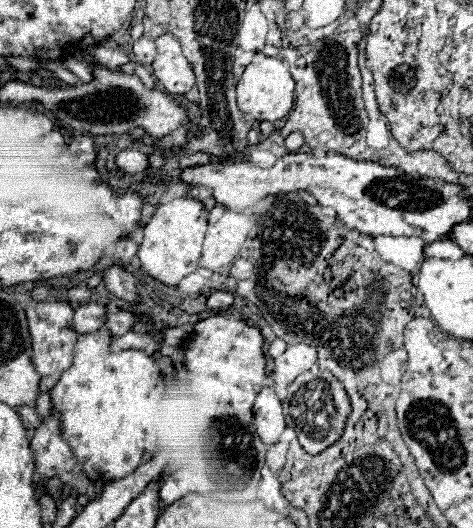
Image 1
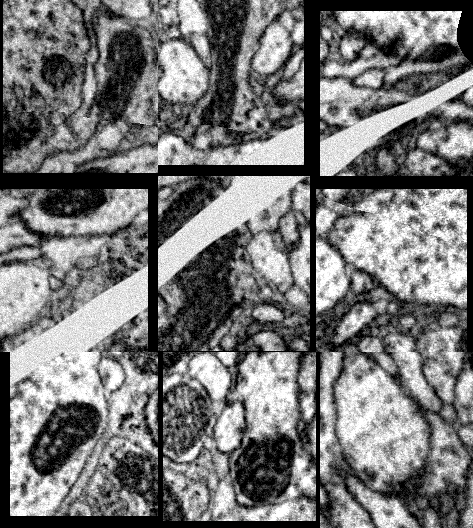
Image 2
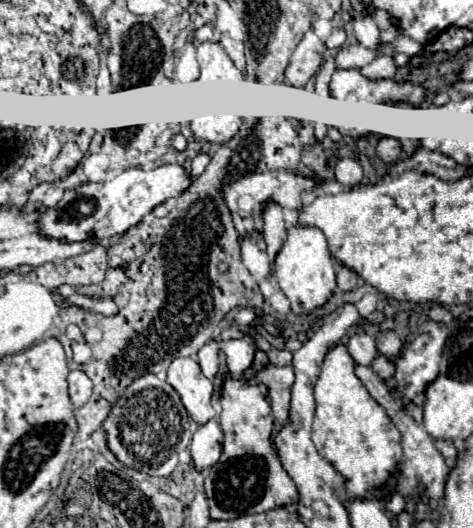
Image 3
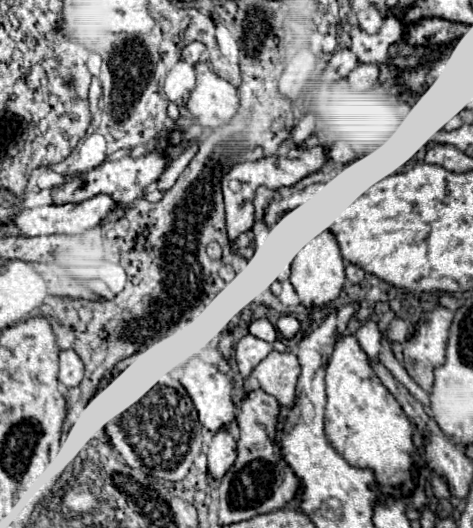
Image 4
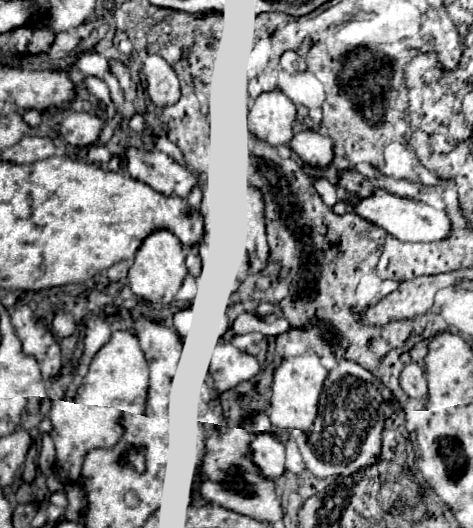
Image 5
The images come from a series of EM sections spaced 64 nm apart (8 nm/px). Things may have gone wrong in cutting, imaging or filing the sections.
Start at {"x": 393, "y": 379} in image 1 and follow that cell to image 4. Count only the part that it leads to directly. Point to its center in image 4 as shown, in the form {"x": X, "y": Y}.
{"x": 72, "y": 369}

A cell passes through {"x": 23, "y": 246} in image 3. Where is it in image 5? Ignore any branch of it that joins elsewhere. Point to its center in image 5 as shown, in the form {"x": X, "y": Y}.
{"x": 412, "y": 221}

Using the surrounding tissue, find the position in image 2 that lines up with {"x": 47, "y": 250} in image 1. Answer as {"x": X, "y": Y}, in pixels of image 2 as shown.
{"x": 437, "y": 273}

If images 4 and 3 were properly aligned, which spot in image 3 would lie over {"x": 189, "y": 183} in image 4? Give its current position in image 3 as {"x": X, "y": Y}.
{"x": 198, "y": 199}

